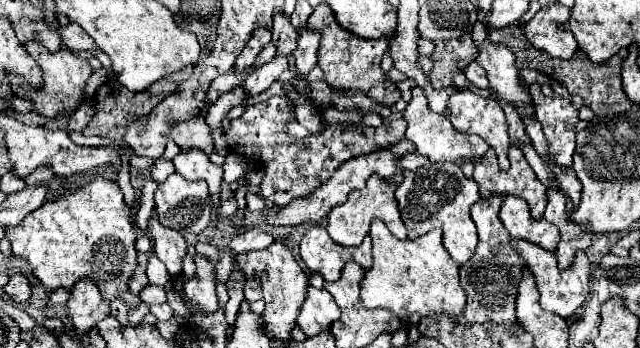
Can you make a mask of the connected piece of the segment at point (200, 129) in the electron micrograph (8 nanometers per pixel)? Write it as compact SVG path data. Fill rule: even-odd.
M199 117L181 125L173 125L173 133L169 133L169 137L179 145L181 151L201 149L205 155L213 153L211 129L207 127L204 119L199 119Z

